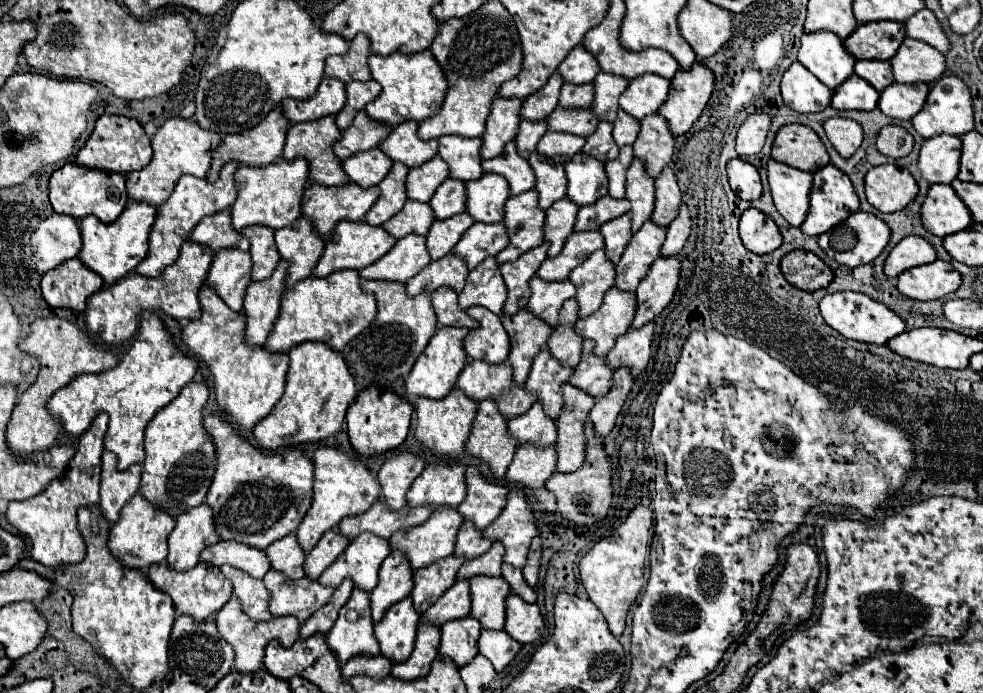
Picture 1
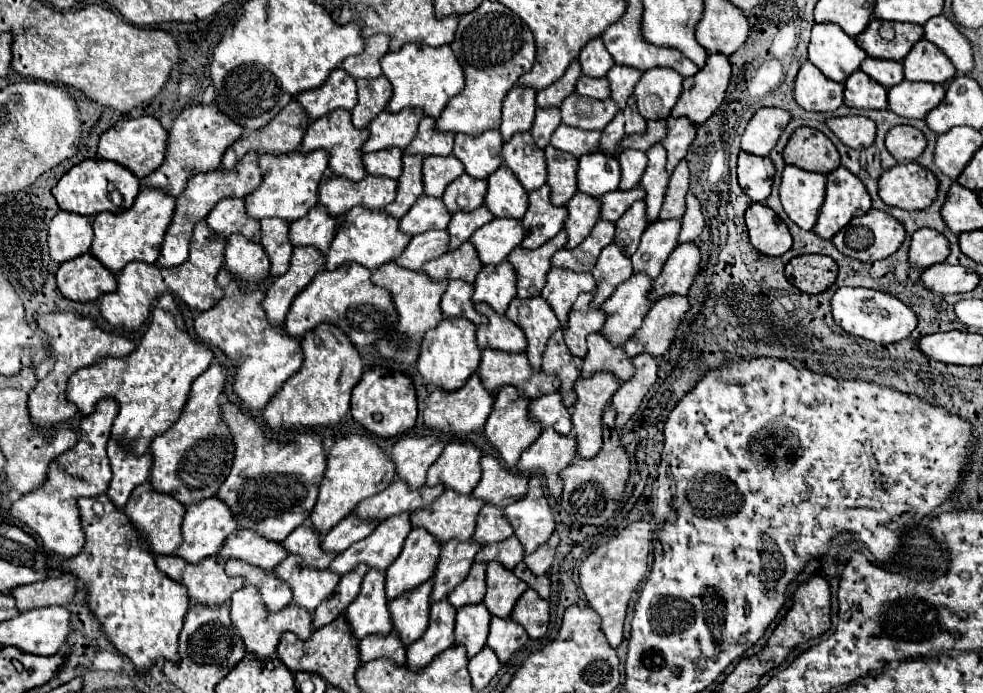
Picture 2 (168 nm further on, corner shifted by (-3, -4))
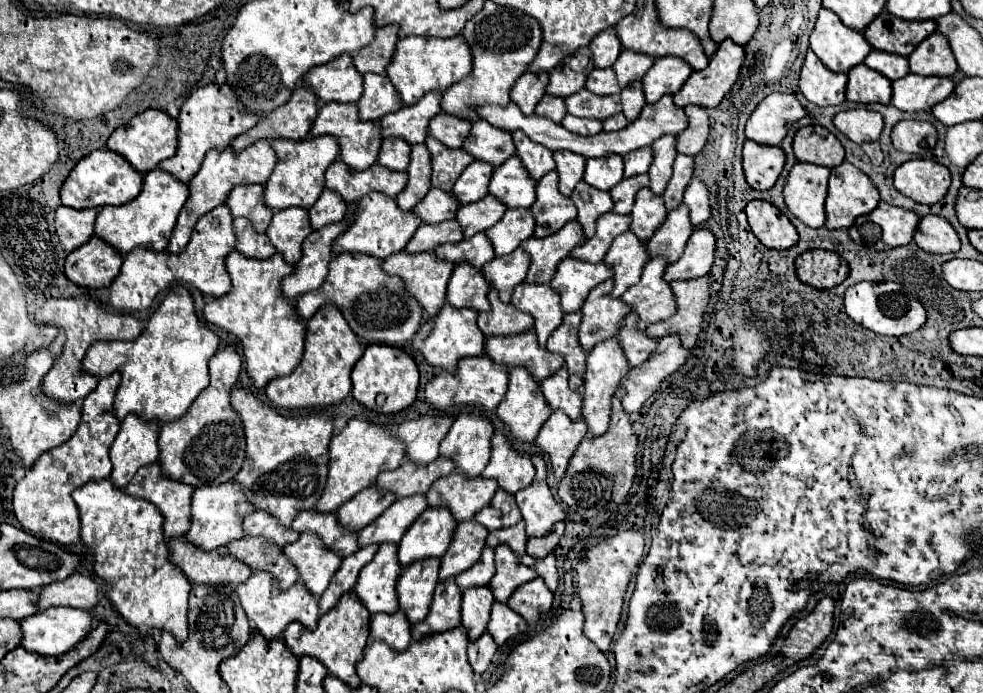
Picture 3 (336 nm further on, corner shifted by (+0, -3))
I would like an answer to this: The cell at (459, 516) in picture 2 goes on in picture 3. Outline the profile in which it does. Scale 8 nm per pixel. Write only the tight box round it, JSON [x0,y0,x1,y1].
[427,471,497,521]

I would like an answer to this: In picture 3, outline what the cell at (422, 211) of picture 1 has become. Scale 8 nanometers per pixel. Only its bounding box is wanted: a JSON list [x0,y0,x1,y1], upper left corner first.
[413,187,461,223]

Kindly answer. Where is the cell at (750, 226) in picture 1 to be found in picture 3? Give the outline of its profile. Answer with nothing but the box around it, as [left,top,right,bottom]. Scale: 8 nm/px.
[747,201,799,249]

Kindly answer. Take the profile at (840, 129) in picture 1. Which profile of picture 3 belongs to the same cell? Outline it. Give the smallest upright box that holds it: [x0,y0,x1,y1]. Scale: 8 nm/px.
[835,109,883,143]

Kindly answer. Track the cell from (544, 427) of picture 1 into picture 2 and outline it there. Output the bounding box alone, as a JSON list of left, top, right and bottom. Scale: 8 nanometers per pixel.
[528,394,572,436]

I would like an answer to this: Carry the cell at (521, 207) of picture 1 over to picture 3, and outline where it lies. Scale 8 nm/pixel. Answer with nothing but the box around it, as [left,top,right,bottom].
[531,171,577,237]

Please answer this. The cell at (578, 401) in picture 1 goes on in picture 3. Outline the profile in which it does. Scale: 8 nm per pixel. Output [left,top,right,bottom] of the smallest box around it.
[583,337,631,437]

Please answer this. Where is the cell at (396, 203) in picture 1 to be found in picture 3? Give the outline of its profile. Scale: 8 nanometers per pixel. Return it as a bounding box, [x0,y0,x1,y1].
[397,143,431,211]

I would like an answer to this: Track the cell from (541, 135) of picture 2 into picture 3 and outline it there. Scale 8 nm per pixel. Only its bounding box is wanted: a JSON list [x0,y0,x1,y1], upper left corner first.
[535,95,567,123]

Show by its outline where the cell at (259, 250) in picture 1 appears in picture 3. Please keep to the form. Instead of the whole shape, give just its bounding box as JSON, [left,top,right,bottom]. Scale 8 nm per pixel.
[267,207,313,263]

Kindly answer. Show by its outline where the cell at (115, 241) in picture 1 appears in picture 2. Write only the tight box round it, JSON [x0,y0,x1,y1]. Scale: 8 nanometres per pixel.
[90,190,176,274]

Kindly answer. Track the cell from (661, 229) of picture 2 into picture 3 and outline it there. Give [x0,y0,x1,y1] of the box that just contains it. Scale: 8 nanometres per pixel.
[647,203,695,263]

